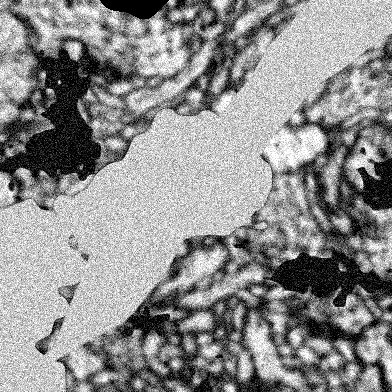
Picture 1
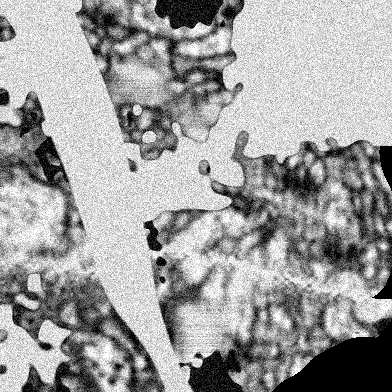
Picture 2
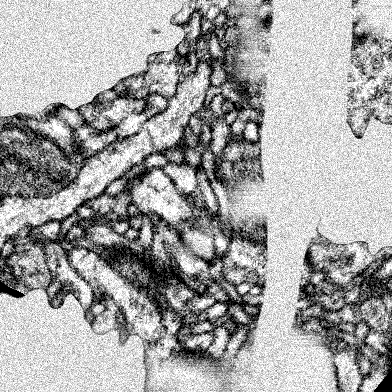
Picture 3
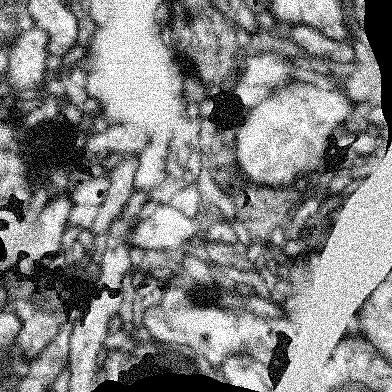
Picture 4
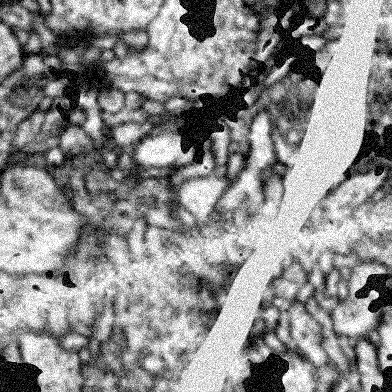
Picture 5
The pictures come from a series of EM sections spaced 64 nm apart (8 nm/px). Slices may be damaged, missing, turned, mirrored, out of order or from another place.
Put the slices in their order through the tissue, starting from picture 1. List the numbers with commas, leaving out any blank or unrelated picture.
1, 2, 4, 3, 5

